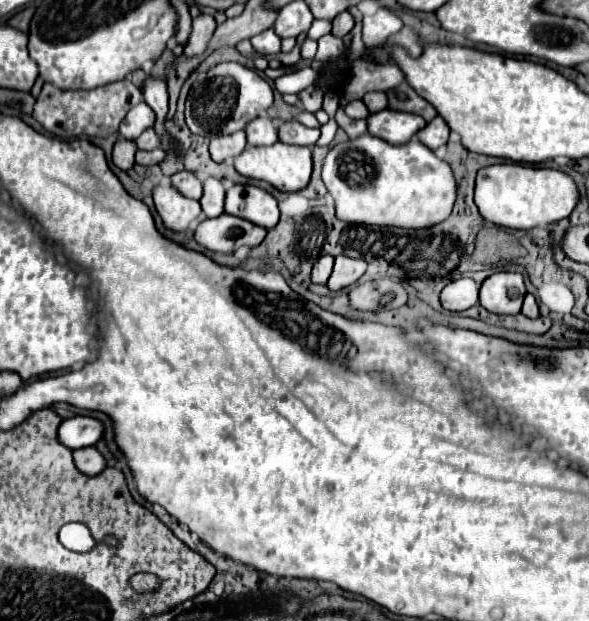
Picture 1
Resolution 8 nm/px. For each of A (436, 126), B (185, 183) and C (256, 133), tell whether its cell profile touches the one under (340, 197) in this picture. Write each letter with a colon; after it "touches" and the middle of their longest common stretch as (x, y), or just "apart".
A: touches (423, 143)
B: apart
C: apart

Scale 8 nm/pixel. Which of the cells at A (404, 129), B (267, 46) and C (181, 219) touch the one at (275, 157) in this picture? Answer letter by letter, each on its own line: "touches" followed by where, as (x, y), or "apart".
A: apart
B: apart
C: apart

